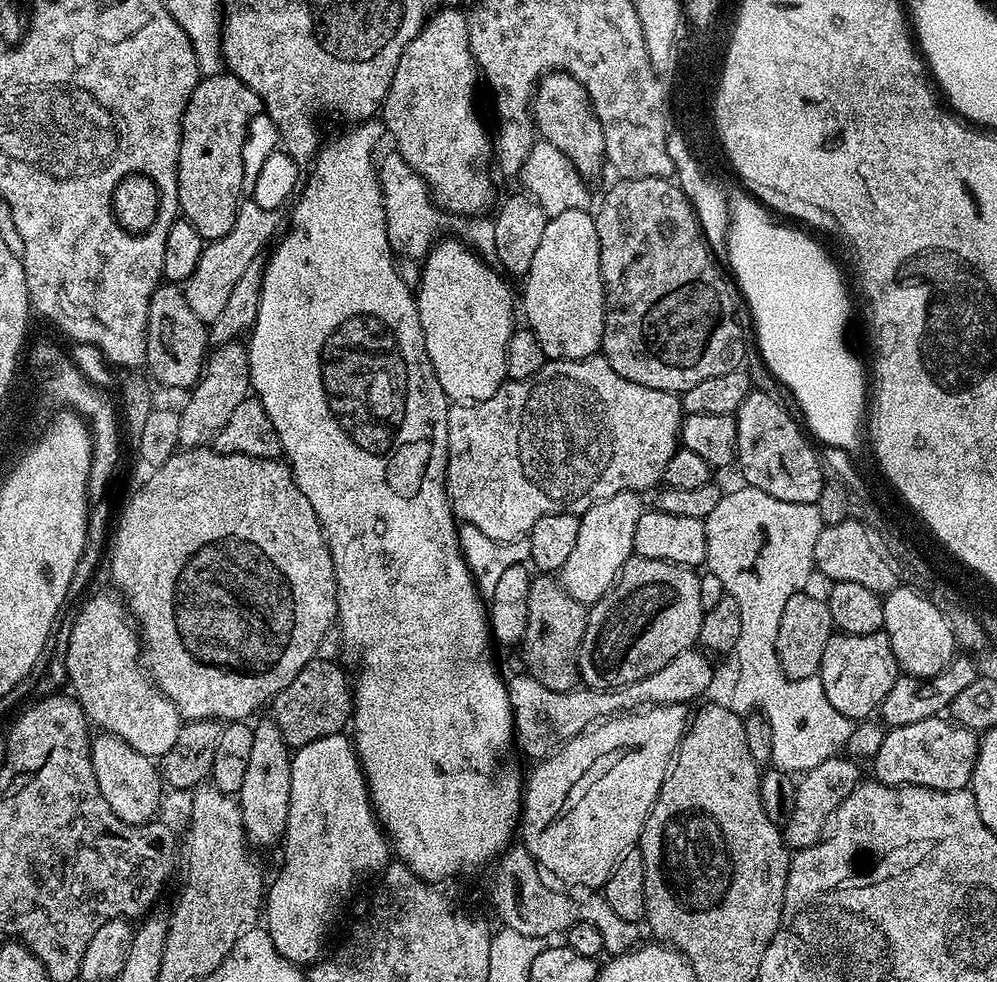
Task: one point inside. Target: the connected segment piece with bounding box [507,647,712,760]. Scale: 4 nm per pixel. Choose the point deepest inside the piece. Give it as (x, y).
(542, 718)

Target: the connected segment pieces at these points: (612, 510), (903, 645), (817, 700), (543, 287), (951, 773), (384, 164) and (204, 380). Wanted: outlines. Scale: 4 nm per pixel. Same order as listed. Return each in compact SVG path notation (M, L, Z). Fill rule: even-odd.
M619 492L598 501L580 516L574 551L570 553L570 558L566 558L558 573L559 582L570 598L591 606L597 604L615 584L622 566L634 554L632 539L642 511L640 499L642 496L639 492Z
M897 586L883 597L883 632L890 638L896 667L906 676L938 674L957 655L958 645L942 611L923 592L909 586Z
M739 487L733 492L725 491L714 510L710 510L710 514L703 519L708 555L707 571L718 574L724 584L725 593L732 596L740 608L745 609L742 614L742 634L734 649L736 685L732 688L730 707L732 711L741 714L751 713L753 709L759 710L770 726L773 742L771 763L782 772L803 774L837 755L850 738L854 724L838 714L834 706L830 706L830 698L826 698L826 690L822 690L819 675L792 680L784 673L775 655L764 656L764 640L772 642L776 639L776 620L764 612L751 612L751 608L778 610L786 606L786 602L790 602L794 594L809 587L808 579L814 576L814 542L818 542L818 534L826 525L815 504L782 502L782 498L770 498L770 494L757 488Z
M562 210L562 214L549 219L546 230L542 230L542 239L538 241L538 250L534 253L534 262L523 277L524 316L527 327L542 342L545 357L550 360L585 360L601 351L600 343L604 333L604 283L600 273L600 247L598 230L591 211Z
M943 715L931 716L922 722L913 722L911 726L888 728L876 756L870 760L870 765L876 771L873 772L875 779L879 780L881 784L889 784L895 788L901 788L904 784L913 784L934 790L958 790L971 785L972 771L976 765L976 755L979 749L980 741L977 733L972 729L964 728L955 720L945 718Z
M392 150L379 161L377 176L386 210L387 240L391 248L405 259L422 260L437 239L436 234L444 229L451 217L432 199L428 184L406 162L399 152Z
M243 343L225 344L223 348L215 349L207 357L204 372L196 387L187 393L188 401L184 408L179 409L180 425L178 438L180 448L203 448L211 445L216 436L226 426L230 414L236 407L250 396L250 366L248 365L248 349Z

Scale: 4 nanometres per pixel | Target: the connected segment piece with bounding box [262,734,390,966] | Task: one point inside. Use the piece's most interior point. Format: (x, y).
(333, 839)

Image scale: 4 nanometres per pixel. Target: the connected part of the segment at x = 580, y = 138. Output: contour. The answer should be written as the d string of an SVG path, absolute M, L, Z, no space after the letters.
M549 72L540 77L532 94L532 123L539 139L562 150L581 176L591 178L599 174L600 167L605 167L602 122L598 122L592 99L586 94L582 82L569 72Z

